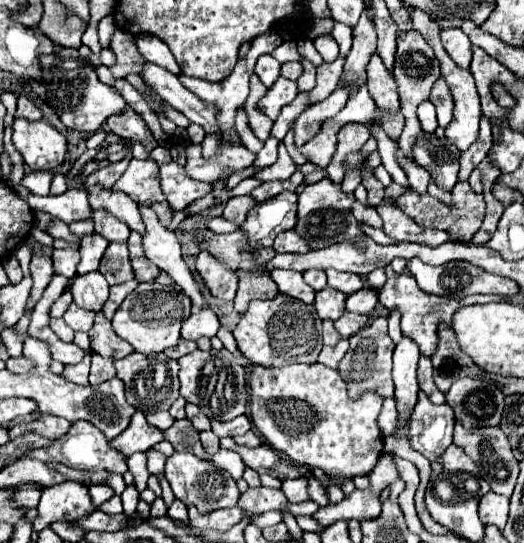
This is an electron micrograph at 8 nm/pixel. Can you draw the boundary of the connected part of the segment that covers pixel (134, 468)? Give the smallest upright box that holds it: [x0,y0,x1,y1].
[127,454,149,492]

